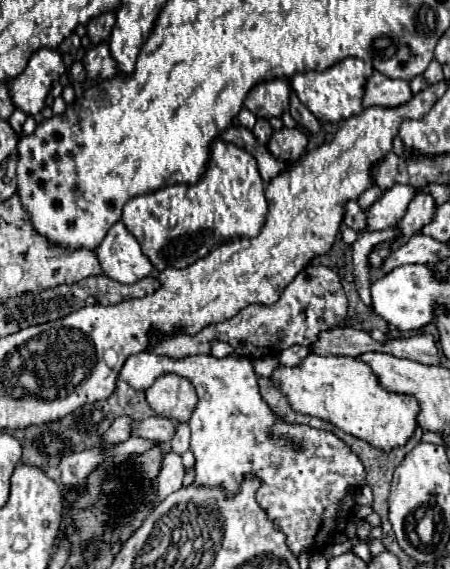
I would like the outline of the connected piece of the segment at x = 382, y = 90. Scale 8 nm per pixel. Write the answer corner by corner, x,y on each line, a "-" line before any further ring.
374,71
364,87
364,107
400,107
410,103
410,85
402,79
388,79

